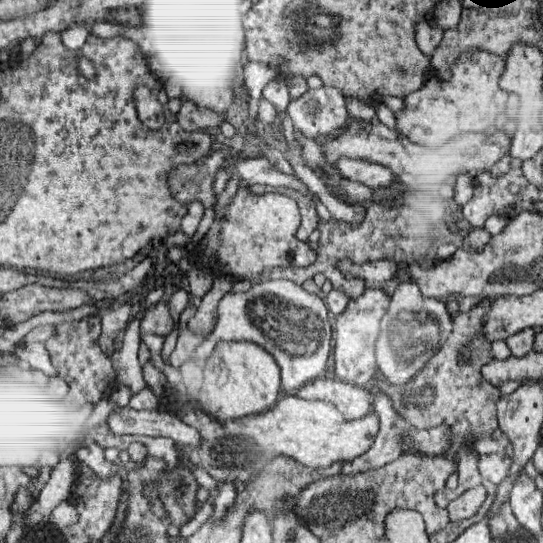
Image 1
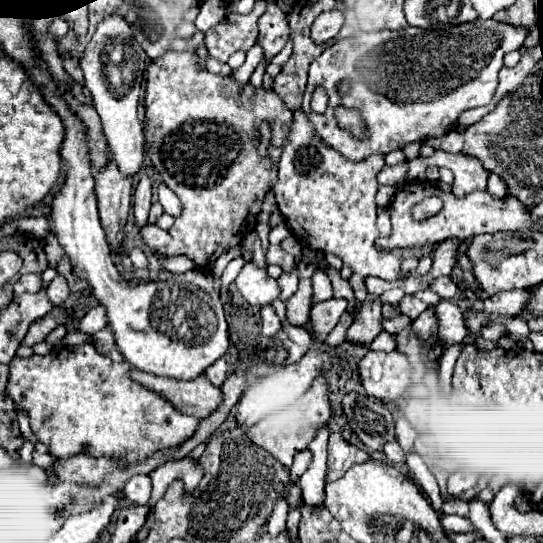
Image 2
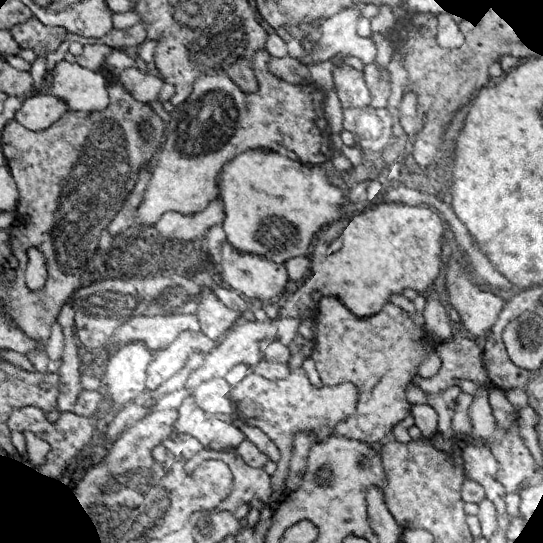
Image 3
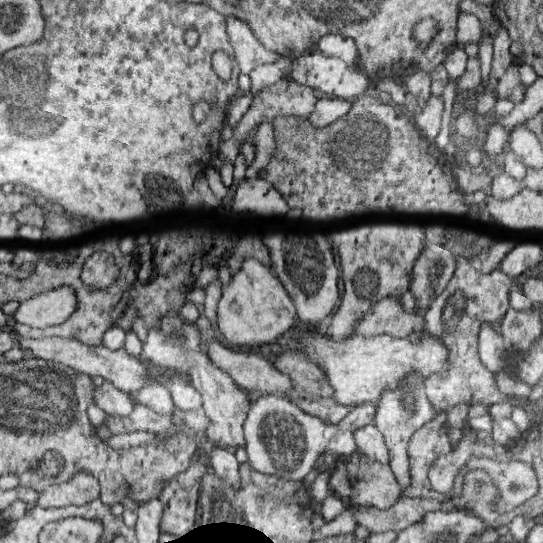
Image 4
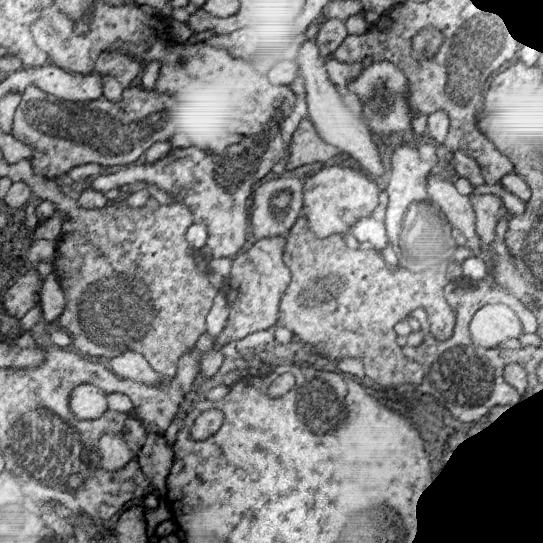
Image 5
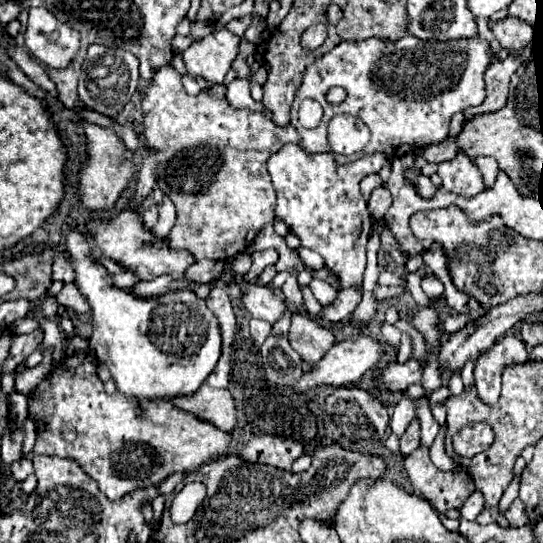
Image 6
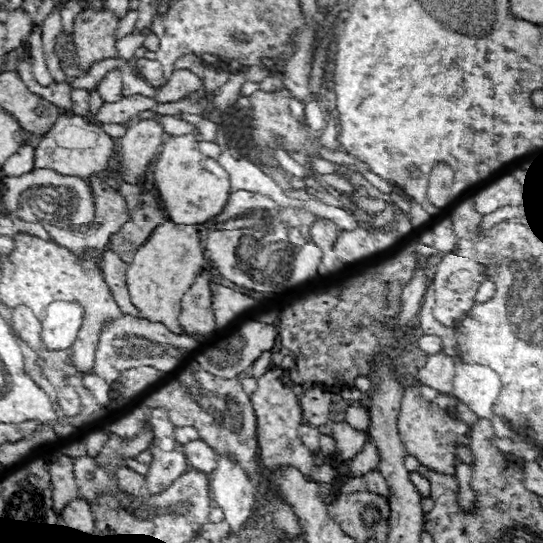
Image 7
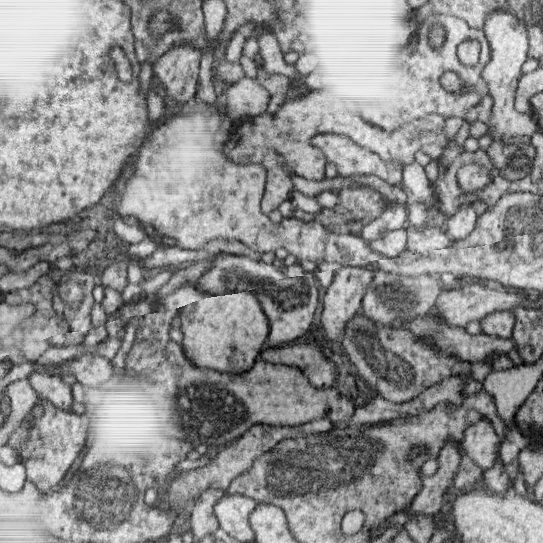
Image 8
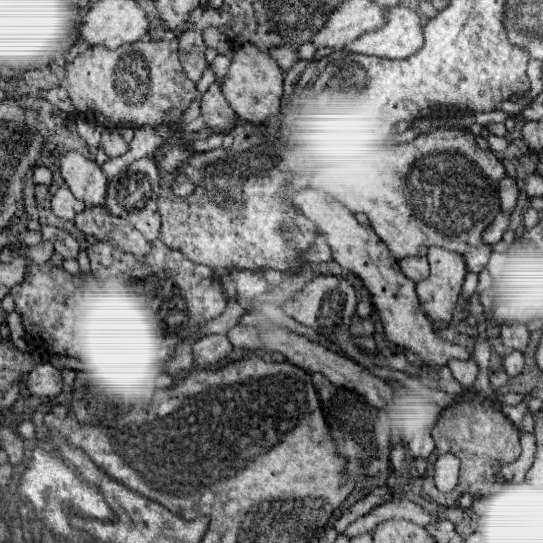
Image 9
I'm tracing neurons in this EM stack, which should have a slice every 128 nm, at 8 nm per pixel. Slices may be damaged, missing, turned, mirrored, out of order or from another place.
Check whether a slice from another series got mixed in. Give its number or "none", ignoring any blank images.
9

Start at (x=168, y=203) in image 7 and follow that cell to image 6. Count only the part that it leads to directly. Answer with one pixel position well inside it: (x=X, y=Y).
(x=166, y=347)

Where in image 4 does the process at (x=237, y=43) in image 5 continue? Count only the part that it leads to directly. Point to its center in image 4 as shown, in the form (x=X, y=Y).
(x=467, y=246)

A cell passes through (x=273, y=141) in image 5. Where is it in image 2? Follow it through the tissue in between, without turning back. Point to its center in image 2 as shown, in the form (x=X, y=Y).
(x=257, y=288)

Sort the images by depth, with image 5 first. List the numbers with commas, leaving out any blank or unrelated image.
5, 4, 7, 1, 8, 3, 6, 2

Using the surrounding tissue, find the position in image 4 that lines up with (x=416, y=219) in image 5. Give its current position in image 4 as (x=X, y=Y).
(x=185, y=342)

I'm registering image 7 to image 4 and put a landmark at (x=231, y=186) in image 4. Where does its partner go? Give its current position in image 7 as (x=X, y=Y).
(x=350, y=205)

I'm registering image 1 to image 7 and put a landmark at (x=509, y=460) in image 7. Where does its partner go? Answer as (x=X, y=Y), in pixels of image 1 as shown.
(x=468, y=35)

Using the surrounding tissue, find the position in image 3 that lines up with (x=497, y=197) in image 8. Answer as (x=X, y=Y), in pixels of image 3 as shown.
(x=190, y=496)

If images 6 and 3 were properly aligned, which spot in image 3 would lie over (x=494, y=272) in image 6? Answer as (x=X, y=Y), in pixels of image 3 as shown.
(x=110, y=511)

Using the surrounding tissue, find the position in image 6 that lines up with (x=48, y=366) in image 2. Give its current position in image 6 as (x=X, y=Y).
(x=44, y=384)

